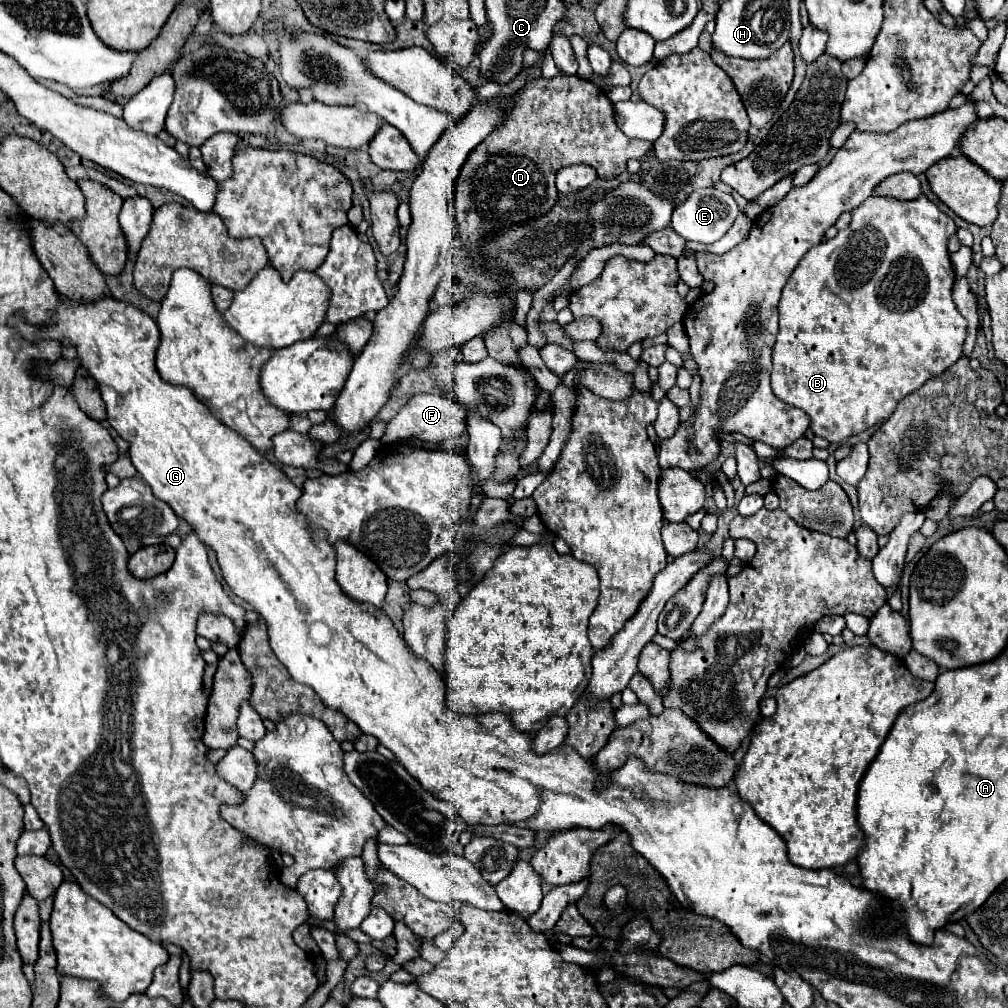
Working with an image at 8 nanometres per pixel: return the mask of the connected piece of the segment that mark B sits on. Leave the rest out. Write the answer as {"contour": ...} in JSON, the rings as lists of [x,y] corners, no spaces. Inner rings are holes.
{"contour":[[[870,195],[862,205],[858,205],[852,211],[850,227],[844,231],[838,231],[834,239],[824,239],[820,245],[812,247],[804,259],[798,263],[794,273],[790,275],[780,303],[780,331],[776,335],[776,345],[772,353],[772,389],[774,393],[784,401],[792,403],[794,407],[800,407],[810,415],[810,429],[818,435],[828,439],[830,443],[840,443],[852,435],[858,435],[872,425],[888,419],[896,405],[910,395],[912,391],[920,389],[930,377],[940,375],[948,367],[952,367],[962,357],[962,343],[966,339],[966,319],[958,313],[954,301],[952,301],[952,285],[956,281],[956,275],[952,271],[952,261],[948,253],[948,239],[956,233],[954,219],[948,217],[936,203],[932,203],[928,197],[918,197],[914,201],[902,201],[890,195]]]}

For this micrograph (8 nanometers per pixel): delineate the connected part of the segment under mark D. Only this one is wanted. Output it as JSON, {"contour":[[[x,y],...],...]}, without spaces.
{"contour":[[[576,75],[528,81],[520,91],[516,91],[514,99],[516,101],[508,115],[504,115],[502,125],[498,125],[468,155],[460,177],[456,179],[456,187],[452,187],[452,211],[458,225],[458,235],[462,245],[470,249],[478,247],[484,231],[520,223],[548,211],[548,207],[552,207],[552,203],[558,199],[558,189],[554,183],[558,169],[574,163],[588,163],[596,167],[598,177],[616,177],[626,171],[628,159],[642,159],[652,149],[652,143],[648,141],[626,137],[614,121],[614,107],[606,93],[594,83]]]}

